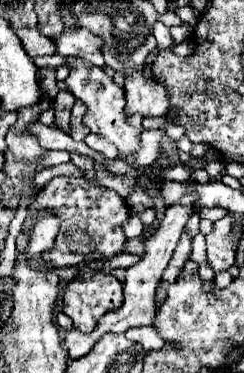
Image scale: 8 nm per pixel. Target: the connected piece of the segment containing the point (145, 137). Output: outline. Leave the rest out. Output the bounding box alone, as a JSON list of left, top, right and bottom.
[134,128,166,166]

